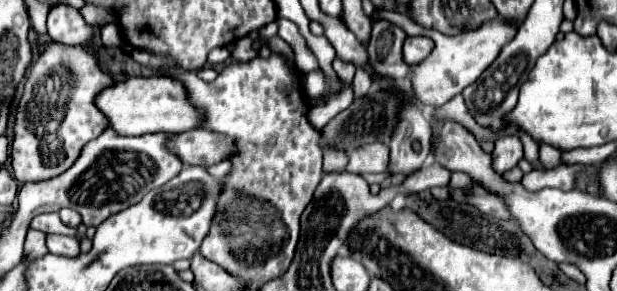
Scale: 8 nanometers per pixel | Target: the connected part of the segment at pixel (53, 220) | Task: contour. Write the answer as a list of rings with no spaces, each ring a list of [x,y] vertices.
[[[57,213],[37,215],[37,217],[31,221],[31,229],[39,229],[39,231],[43,231],[43,233],[59,233],[59,235],[77,237],[77,229],[63,225]]]

